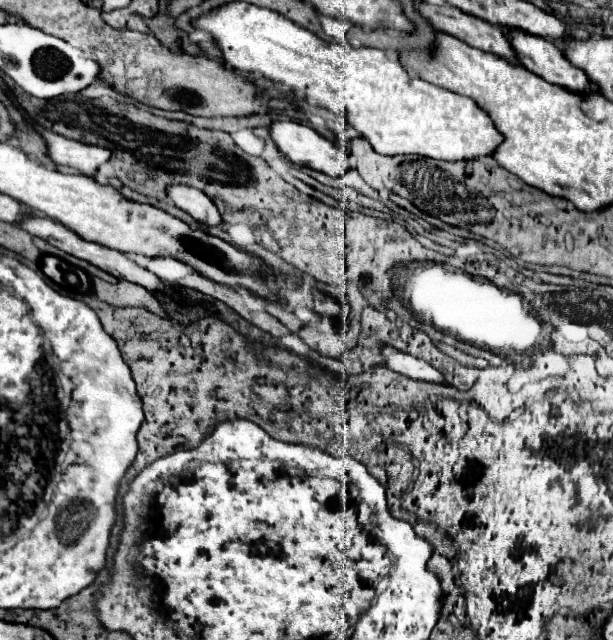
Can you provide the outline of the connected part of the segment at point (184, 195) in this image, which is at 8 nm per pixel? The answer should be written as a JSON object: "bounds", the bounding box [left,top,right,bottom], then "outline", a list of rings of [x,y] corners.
{"bounds":[166,184,222,226],"outline":[[[172,184],[166,188],[168,198],[184,212],[188,212],[194,220],[208,224],[208,226],[216,226],[222,222],[218,208],[214,206],[214,202],[200,190],[192,188],[192,186],[180,186],[180,184]]]}

